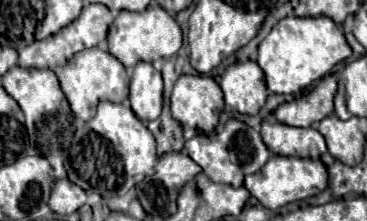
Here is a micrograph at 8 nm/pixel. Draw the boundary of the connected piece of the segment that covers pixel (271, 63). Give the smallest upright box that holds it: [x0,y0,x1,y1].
[257,16,351,94]

